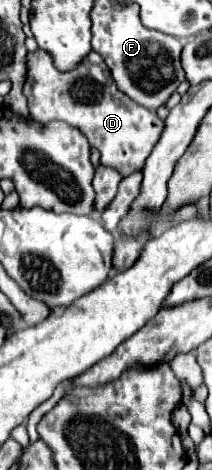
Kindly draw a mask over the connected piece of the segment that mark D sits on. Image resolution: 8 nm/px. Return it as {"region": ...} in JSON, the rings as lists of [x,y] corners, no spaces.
{"region":[[[38,48],[36,52],[28,52],[24,94],[28,98],[28,112],[32,120],[42,124],[64,120],[80,128],[90,146],[100,150],[100,162],[116,168],[122,176],[128,176],[144,166],[144,160],[150,156],[164,128],[164,122],[156,116],[156,112],[128,100],[128,96],[116,88],[108,68],[104,68],[102,56],[94,50],[68,72],[60,72],[46,50]]]}

